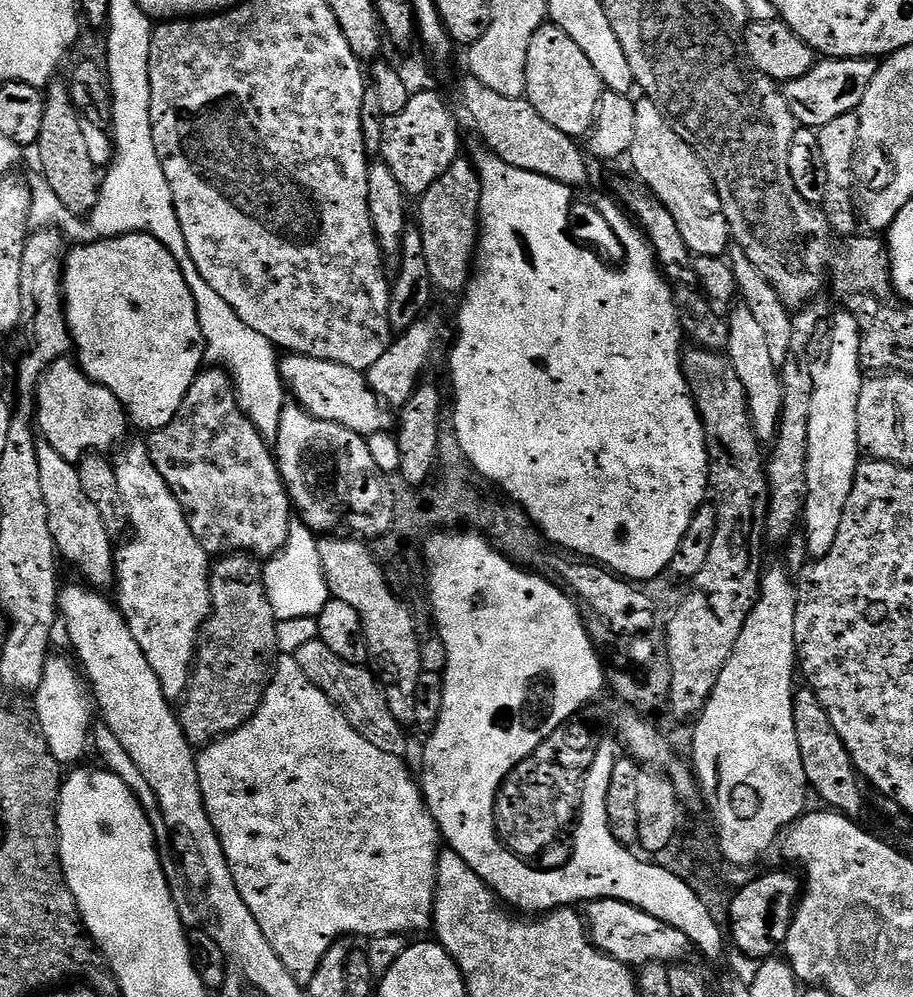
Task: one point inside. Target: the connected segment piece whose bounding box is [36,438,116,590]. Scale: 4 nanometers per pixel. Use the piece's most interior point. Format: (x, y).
(76, 525)

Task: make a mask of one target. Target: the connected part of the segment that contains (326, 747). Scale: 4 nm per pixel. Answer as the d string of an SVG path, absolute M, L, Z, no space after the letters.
M281 655L273 669L272 678L268 681L268 689L264 692L258 710L238 730L228 732L213 740L211 744L201 747L196 758L198 782L202 786L202 798L206 806L206 814L210 814L210 822L222 842L222 850L226 854L226 862L230 866L230 874L234 874L234 882L238 886L238 894L242 894L242 902L250 906L250 914L254 914L254 922L262 926L262 934L266 934L266 942L274 946L274 954L286 966L286 970L298 981L307 981L308 977L318 970L318 962L326 950L341 938L357 938L356 936L376 936L366 945L370 958L370 966L374 966L377 974L383 974L398 962L400 955L409 946L407 939L392 936L395 932L428 932L432 927L432 907L436 893L436 867L442 851L440 827L430 814L421 785L412 777L412 772L404 763L416 770L424 767L423 739L409 738L406 742L404 757L386 754L378 750L374 742L366 742L354 726L342 714L342 710L333 700L326 698L306 673L298 666L295 655Z

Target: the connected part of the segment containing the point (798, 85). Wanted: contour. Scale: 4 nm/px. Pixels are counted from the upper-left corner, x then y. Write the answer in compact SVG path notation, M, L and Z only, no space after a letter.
M872 58L817 59L810 74L802 74L802 78L794 78L789 84L783 85L786 106L790 106L790 114L794 114L797 125L819 130L826 126L826 122L834 122L834 118L842 118L842 114L859 109L862 98L866 98L866 90L870 90L870 82L874 82L877 67L877 61Z

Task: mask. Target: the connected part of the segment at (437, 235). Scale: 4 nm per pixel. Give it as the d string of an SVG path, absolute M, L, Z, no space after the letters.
M457 158L419 197L422 246L426 249L426 266L430 266L430 278L437 289L444 292L463 293L474 272L480 231L480 175L471 159Z

